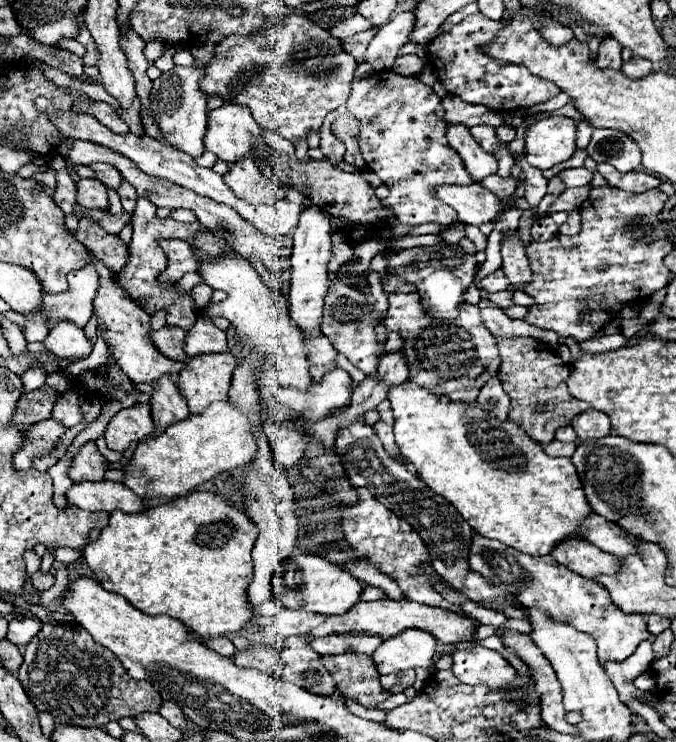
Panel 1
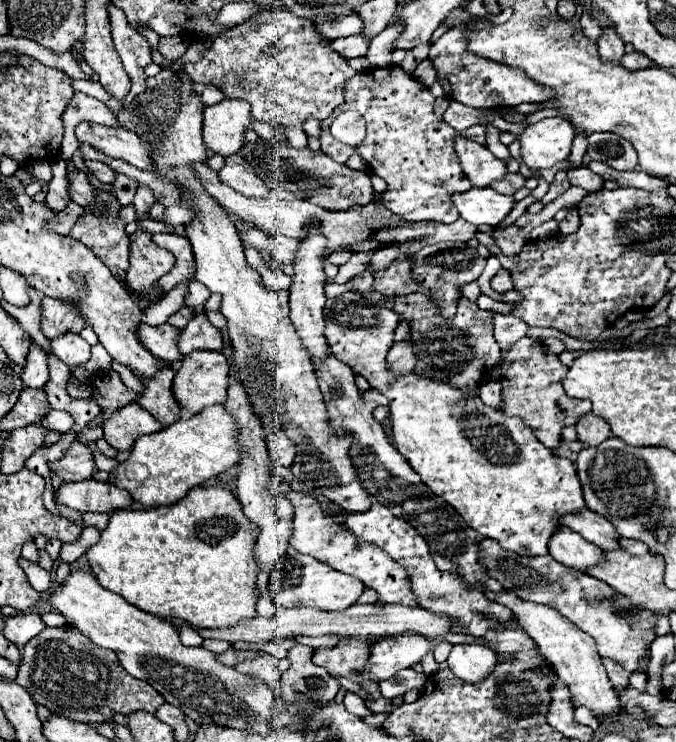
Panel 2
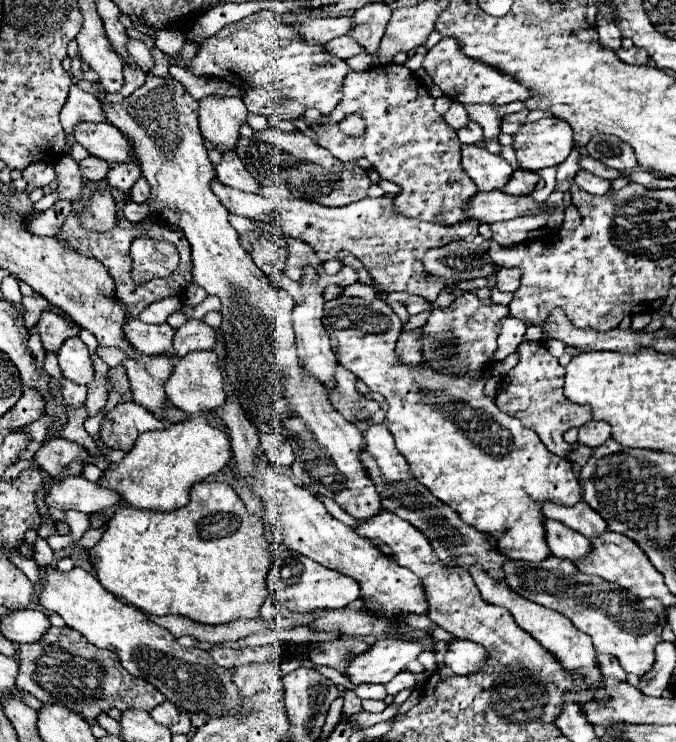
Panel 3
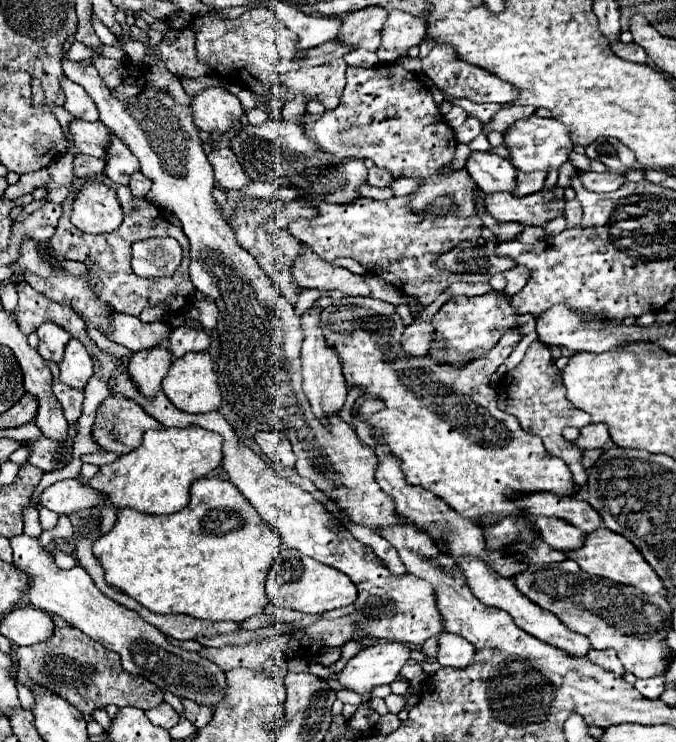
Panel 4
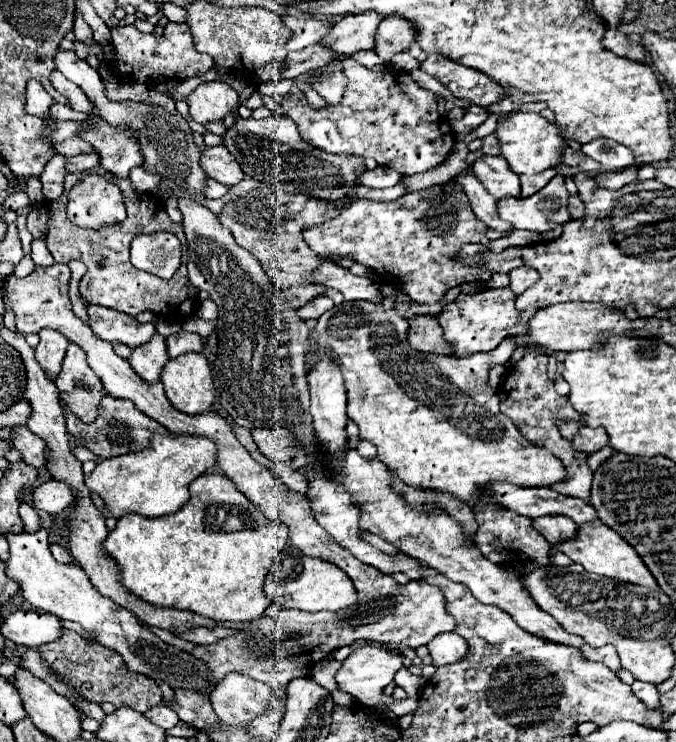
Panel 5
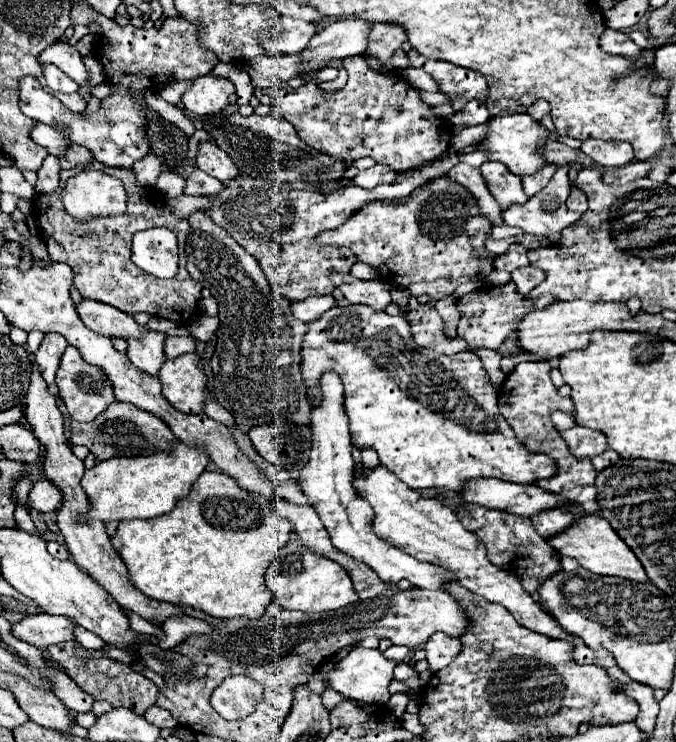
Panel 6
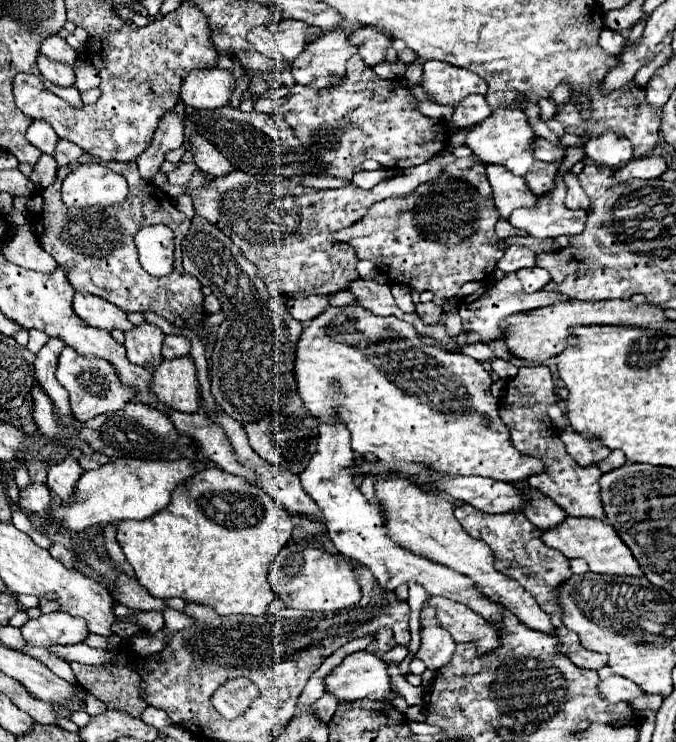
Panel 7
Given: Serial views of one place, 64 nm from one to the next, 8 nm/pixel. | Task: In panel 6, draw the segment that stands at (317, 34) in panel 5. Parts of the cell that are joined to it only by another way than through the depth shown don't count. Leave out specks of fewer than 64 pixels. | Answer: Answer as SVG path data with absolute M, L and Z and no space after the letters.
M282 18L282 34L276 40L262 40L264 50L270 56L288 56L302 52L310 38L316 34L316 26L306 20L294 20L294 18Z

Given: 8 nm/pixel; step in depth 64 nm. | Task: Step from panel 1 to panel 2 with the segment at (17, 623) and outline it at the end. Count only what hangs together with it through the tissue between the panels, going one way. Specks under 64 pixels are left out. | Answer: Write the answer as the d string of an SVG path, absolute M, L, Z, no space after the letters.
M20 612L20 614L4 620L2 634L12 644L16 644L18 648L22 648L28 640L32 640L34 636L38 636L44 628L46 628L46 624L42 622L42 618L40 618L38 612Z

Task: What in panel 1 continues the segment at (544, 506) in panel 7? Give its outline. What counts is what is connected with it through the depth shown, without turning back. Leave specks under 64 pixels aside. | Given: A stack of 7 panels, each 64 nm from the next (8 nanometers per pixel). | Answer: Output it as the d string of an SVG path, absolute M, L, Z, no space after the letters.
M564 540L564 544L560 544L552 556L566 568L572 568L590 580L596 580L598 574L616 574L620 566L616 556L602 552L588 540Z

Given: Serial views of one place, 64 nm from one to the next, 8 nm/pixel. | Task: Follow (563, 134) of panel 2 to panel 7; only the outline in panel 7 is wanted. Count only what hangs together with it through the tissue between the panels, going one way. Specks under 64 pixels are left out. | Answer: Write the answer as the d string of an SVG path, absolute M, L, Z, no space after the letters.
M496 108L488 118L484 118L480 124L474 124L468 130L464 146L468 146L484 164L500 164L514 172L516 176L524 176L530 172L534 156L532 156L532 142L536 140L526 116L514 108Z

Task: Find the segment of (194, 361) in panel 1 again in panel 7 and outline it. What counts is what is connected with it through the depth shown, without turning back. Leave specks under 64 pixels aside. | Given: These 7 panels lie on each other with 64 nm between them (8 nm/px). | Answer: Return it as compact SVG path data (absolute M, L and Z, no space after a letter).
M182 356L174 360L162 360L152 372L150 384L156 400L166 408L178 412L196 412L198 404L198 378L192 356Z

